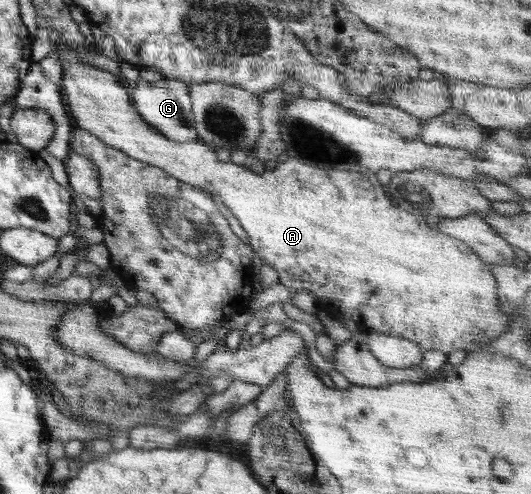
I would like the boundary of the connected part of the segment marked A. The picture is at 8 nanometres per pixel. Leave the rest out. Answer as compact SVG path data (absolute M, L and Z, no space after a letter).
M63 44L51 52L58 53L62 63L63 75L59 82L75 128L90 131L134 161L159 167L167 175L199 187L213 199L217 197L235 215L262 263L277 271L279 284L294 292L313 293L319 302L331 305L344 319L355 321L361 332L376 331L415 342L423 352L441 350L452 358L466 354L479 341L497 337L507 329L509 317L501 311L490 264L479 259L466 243L441 234L438 229L430 229L427 219L397 206L372 172L325 170L290 158L273 171L261 174L231 161L223 163L217 159L216 149L201 139L185 143L167 139L138 114L131 103L129 88L118 77L104 68L82 62L75 48Z

